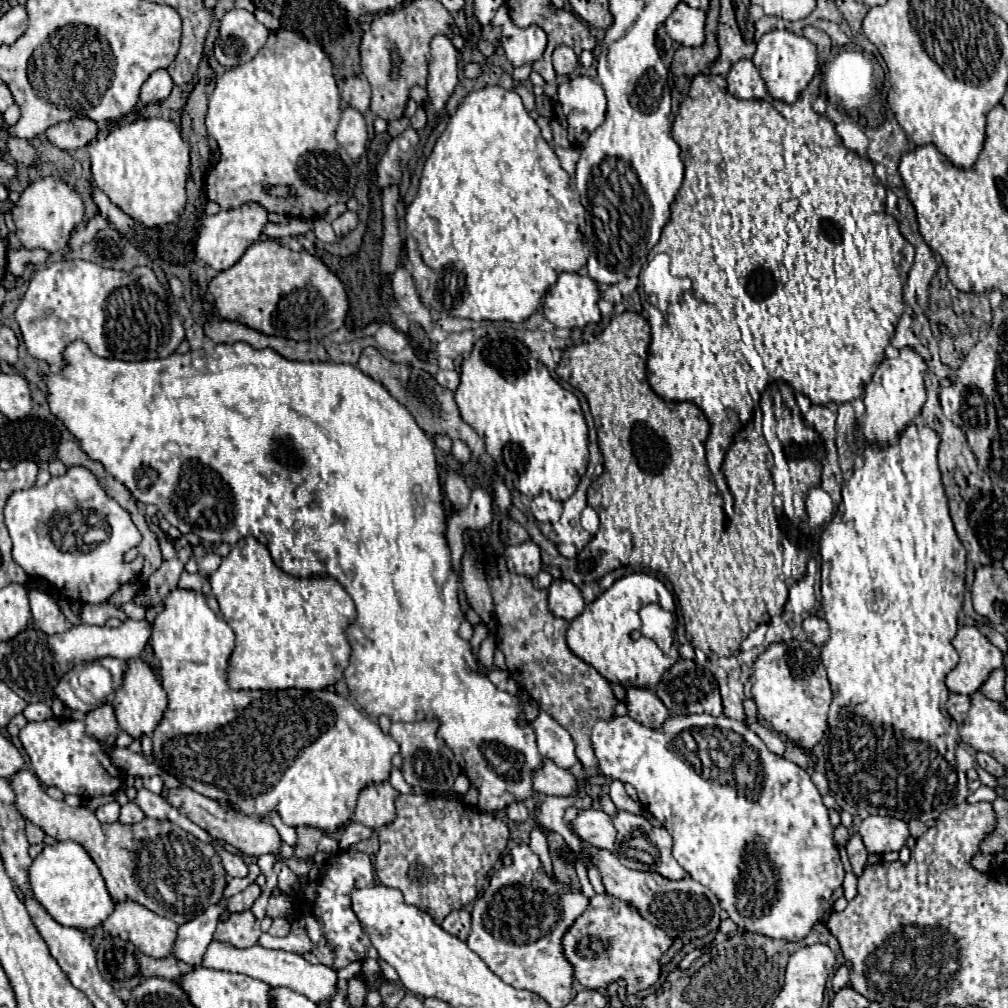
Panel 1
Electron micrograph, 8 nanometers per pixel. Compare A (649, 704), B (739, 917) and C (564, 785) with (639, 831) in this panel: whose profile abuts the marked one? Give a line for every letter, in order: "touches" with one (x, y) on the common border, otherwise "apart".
A: apart
B: touches (672, 849)
C: apart

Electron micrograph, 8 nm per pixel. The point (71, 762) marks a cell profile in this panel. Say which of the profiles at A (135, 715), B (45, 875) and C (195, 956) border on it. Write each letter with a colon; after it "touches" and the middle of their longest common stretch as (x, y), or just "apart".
A: apart
B: apart
C: apart

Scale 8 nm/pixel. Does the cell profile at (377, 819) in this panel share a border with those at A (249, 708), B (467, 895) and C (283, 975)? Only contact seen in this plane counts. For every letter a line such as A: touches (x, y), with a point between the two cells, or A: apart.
A: touches (359, 792)
B: touches (394, 817)
C: apart

